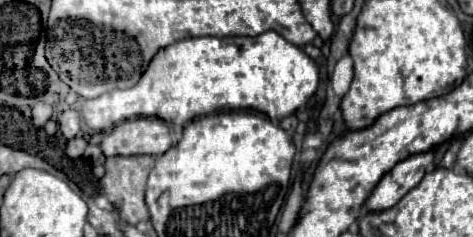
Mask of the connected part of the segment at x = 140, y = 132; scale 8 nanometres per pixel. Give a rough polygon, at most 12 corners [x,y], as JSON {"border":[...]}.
{"border":[[157,117],[117,125],[103,141],[105,157],[163,155],[173,145]]}

